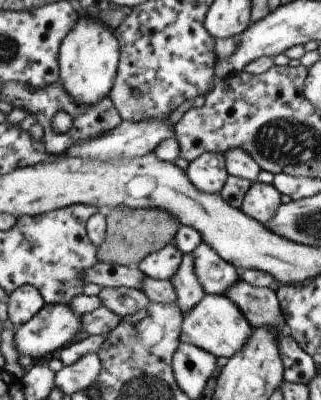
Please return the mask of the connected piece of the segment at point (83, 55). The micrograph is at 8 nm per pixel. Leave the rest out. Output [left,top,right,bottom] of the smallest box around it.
[58,16,119,105]

